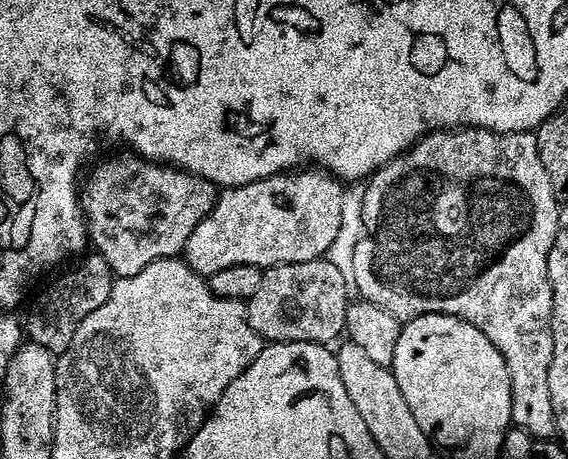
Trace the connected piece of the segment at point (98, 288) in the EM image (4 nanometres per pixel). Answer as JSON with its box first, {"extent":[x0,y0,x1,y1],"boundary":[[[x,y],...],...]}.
{"extent":[24,254,112,354],"boundary":[[[90,254],[87,260],[79,259],[75,268],[62,272],[34,301],[24,316],[24,332],[33,343],[44,346],[52,354],[60,354],[72,342],[72,334],[104,302],[110,297],[112,273],[104,258],[97,254]]]}

